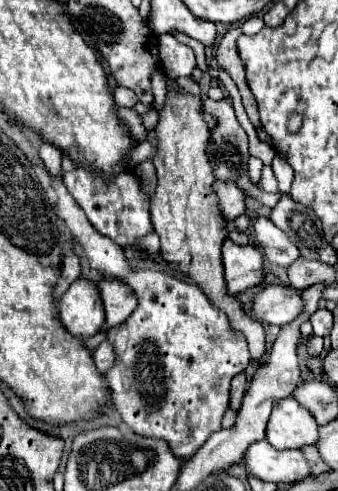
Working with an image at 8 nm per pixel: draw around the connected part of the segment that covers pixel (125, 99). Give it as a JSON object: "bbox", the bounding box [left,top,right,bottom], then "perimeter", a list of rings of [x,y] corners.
{"bbox":[113,86,139,106],"perimeter":[[[121,86],[113,90],[113,96],[115,96],[115,102],[119,106],[135,106],[139,102],[133,90],[127,90],[127,88],[121,88]]]}

